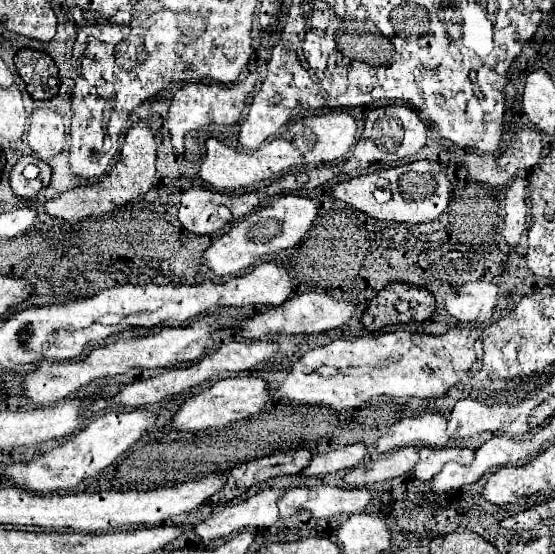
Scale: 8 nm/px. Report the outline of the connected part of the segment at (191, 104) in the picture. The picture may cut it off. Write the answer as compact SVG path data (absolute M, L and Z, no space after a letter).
M249 77L243 83L237 83L233 87L191 83L191 85L185 85L183 89L179 89L175 93L175 97L173 97L173 103L169 107L169 117L167 117L167 127L169 127L169 133L171 133L173 149L177 153L181 153L185 149L183 147L183 137L191 129L205 127L205 125L211 125L211 123L217 123L217 125L233 125L241 117L241 113L245 109L245 103L247 103L247 97L253 91L253 87L255 87L255 79Z

